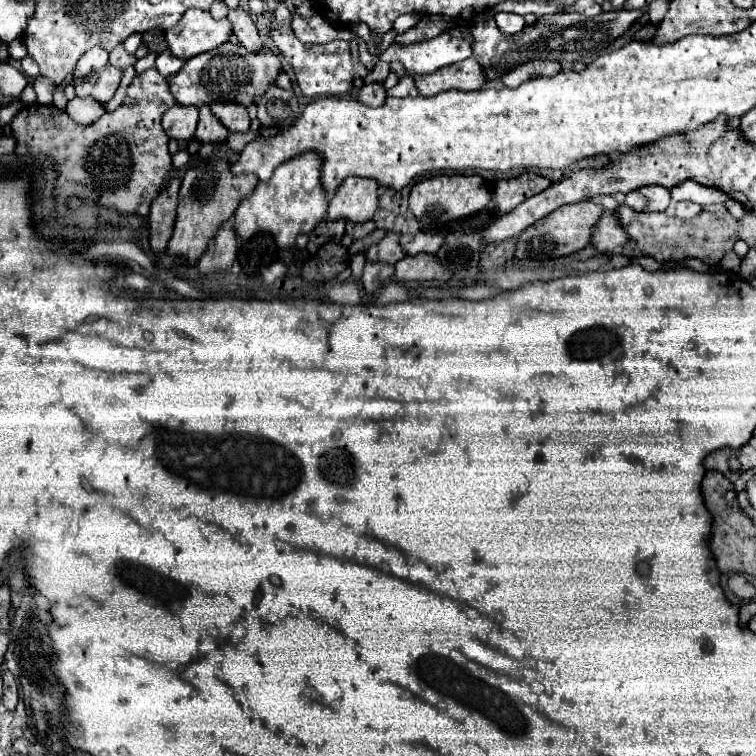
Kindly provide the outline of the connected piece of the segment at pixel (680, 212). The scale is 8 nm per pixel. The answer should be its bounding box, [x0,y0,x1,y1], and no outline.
[676,201,702,219]

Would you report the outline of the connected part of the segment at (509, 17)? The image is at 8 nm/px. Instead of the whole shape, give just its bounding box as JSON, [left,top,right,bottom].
[494,12,525,35]

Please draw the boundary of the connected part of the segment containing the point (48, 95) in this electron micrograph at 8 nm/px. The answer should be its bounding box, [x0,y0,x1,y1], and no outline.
[33,76,57,106]

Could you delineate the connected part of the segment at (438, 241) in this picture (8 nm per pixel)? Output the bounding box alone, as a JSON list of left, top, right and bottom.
[400,233,444,255]

